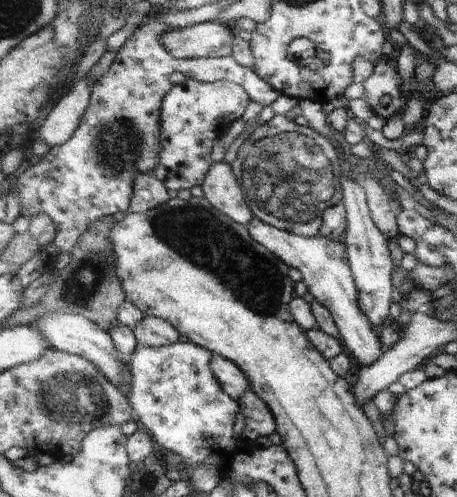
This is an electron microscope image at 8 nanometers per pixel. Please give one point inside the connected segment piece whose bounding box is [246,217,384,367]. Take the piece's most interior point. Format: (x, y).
(324, 263)

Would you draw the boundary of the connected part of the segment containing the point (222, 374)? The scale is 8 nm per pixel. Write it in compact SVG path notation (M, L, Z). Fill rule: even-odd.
M214 353L211 360L211 370L215 373L215 378L219 379L219 384L227 394L231 395L236 401L243 398L245 392L251 390L249 378L245 376L245 372L235 362L227 360L224 356Z

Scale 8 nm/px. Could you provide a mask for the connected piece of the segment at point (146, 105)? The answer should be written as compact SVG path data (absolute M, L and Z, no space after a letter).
M147 22L137 27L133 36L127 41L115 56L115 62L105 72L103 78L99 78L92 88L91 100L79 128L73 134L73 138L65 144L52 147L36 165L25 165L19 170L18 177L12 179L11 186L20 195L22 213L25 216L38 215L45 212L51 216L51 220L57 226L55 246L59 252L71 253L78 246L83 234L87 232L101 218L107 216L121 216L130 212L130 202L133 198L134 178L139 174L154 172L159 164L159 152L163 148L161 144L161 106L167 94L174 84L169 80L173 72L180 72L186 79L195 79L203 83L217 81L231 81L243 86L250 94L253 101L262 106L273 104L281 93L274 86L265 82L257 72L246 66L241 66L235 57L207 57L198 59L178 59L161 42L163 34L176 30L173 26L167 26L162 22Z

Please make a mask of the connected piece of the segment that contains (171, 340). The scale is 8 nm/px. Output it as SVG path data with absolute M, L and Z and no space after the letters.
M144 316L134 328L138 342L147 346L163 347L179 342L181 333L167 320L159 316Z

